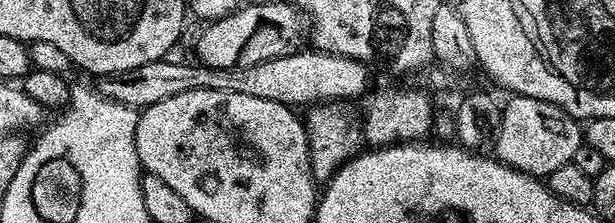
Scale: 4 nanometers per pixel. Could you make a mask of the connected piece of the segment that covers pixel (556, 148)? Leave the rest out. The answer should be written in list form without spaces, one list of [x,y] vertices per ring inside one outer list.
[[[515,94],[509,98],[507,103],[501,104],[500,125],[492,140],[498,162],[535,177],[548,177],[560,169],[560,165],[573,163],[576,149],[584,146],[583,124],[548,101]]]

